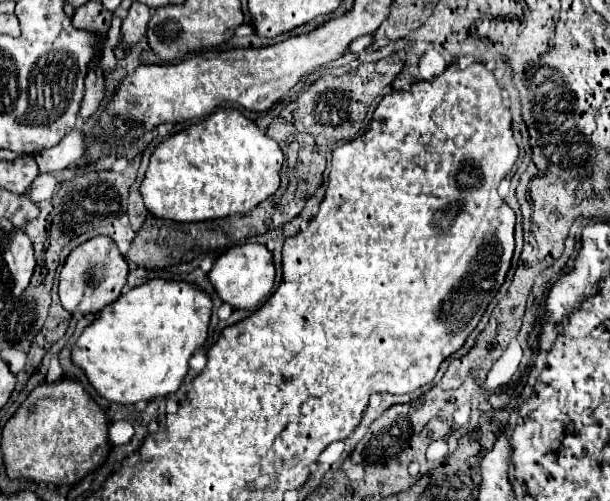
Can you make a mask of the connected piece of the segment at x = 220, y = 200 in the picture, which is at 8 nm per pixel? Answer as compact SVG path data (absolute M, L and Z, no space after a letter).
M219 108L205 120L163 140L141 182L147 210L175 222L203 222L253 210L279 188L283 150L237 108Z

